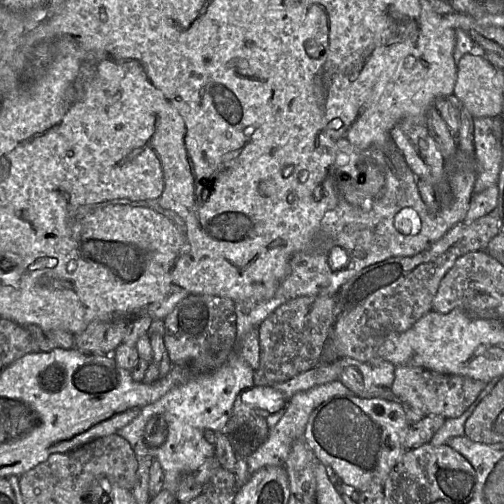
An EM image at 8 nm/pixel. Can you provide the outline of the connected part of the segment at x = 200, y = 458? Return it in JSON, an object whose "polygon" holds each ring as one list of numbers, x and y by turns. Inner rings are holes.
{"polygon":[[237,353,218,369,196,376,186,384,171,389,153,404,145,406,127,425,117,431,131,445,136,457,149,456,158,460,164,474,163,489,175,496,183,475,193,473,209,458,216,457,214,445,204,438,205,430,223,433,236,397,242,391,254,387,255,370],[154,415,161,415,168,425,166,441,158,447,150,447,144,441,145,426]]}

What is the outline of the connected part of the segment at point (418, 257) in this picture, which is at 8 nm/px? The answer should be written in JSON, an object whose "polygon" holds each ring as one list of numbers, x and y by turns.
{"polygon":[[494,212,473,221,463,221,454,225,443,237,414,256,391,257,356,273,335,295,333,323,322,350,320,363,333,363,346,357,369,363,379,357,378,349,387,335,408,330,418,319,433,309,433,300,439,284,456,259,468,252,484,250,488,242,500,232,500,227,501,220]]}

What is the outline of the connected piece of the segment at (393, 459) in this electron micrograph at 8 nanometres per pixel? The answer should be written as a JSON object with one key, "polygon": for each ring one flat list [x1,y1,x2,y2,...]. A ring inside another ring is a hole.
{"polygon":[[342,395,326,400,313,410,308,418,303,439,317,460,332,468,345,485,352,486,355,491,365,491,371,488,371,485,383,486,390,471,407,450,404,440,409,426,405,405,398,400]]}

